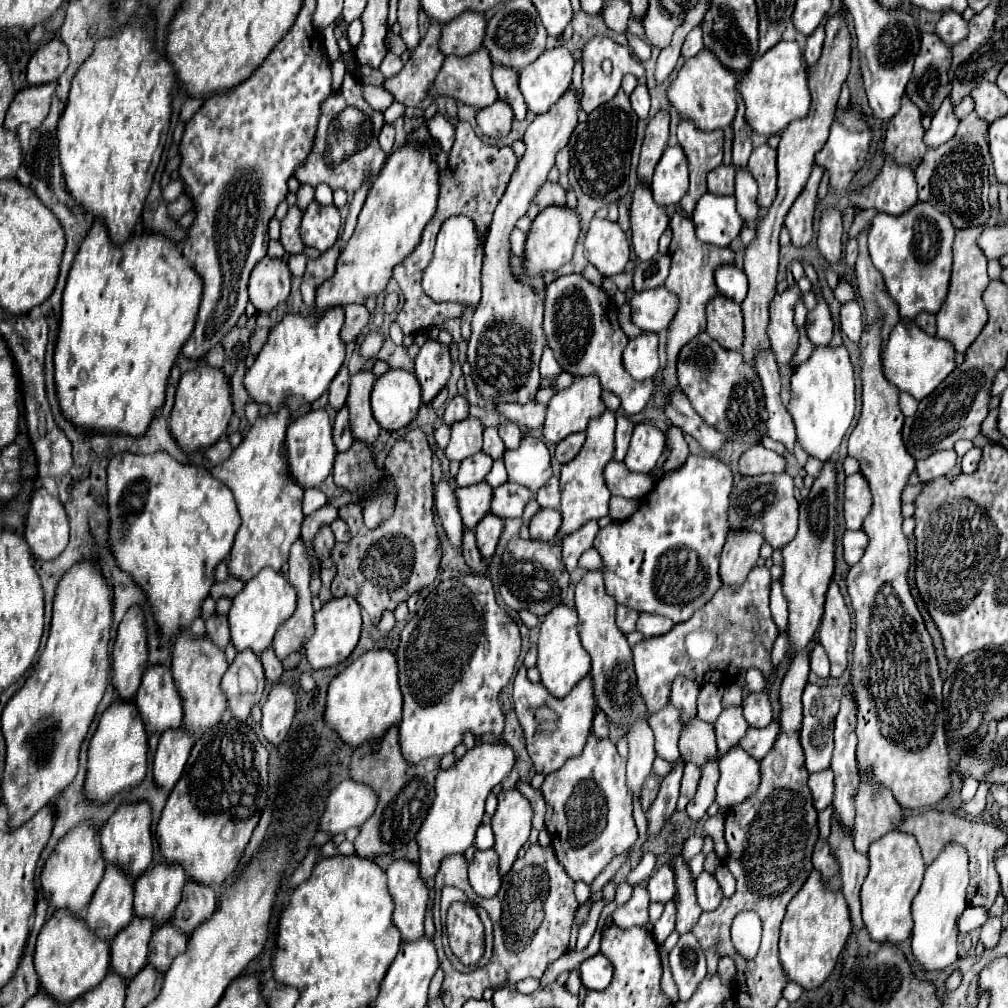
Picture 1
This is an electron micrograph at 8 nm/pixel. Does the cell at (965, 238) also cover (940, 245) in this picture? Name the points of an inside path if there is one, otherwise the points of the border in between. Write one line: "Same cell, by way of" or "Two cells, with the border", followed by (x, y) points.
Two cells, with the border (936, 314), (940, 310), (940, 307), (944, 304), (944, 301), (946, 300), (946, 297), (949, 293), (953, 269), (952, 247), (957, 230)

